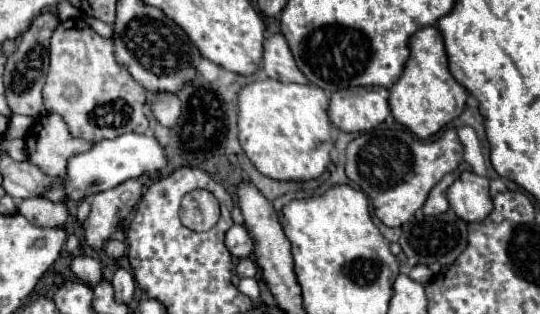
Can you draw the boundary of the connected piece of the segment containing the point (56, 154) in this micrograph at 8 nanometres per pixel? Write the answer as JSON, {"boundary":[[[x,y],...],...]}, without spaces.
{"boundary":[[[48,113],[30,129],[26,137],[26,149],[29,161],[40,167],[40,171],[48,171],[48,177],[58,177],[64,181],[68,177],[68,161],[74,155],[90,151],[92,143],[84,139],[72,139],[60,115]]]}

